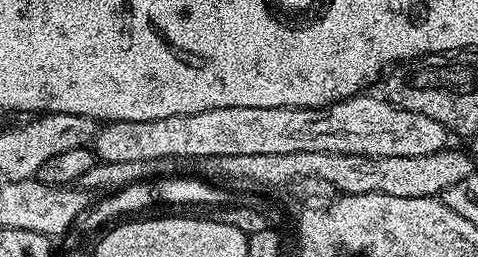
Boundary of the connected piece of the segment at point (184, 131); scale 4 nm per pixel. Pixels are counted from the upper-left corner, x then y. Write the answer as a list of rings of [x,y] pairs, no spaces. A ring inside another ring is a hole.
[[[361,94],[352,96],[349,100],[340,100],[337,104],[327,104],[324,108],[251,108],[250,106],[234,106],[233,108],[215,108],[206,110],[202,114],[182,114],[174,118],[158,118],[150,122],[122,122],[114,120],[105,123],[96,133],[94,151],[105,164],[110,162],[138,162],[150,158],[174,158],[177,162],[189,162],[210,158],[211,156],[238,156],[240,154],[302,154],[303,152],[325,152],[326,154],[362,154],[374,158],[418,158],[422,154],[434,154],[444,151],[449,143],[450,133],[442,126],[442,122],[434,122],[434,118],[426,118],[426,114],[414,110],[402,110],[394,106],[388,99],[379,95],[368,96]]]

